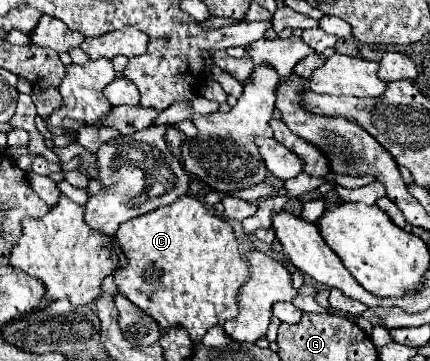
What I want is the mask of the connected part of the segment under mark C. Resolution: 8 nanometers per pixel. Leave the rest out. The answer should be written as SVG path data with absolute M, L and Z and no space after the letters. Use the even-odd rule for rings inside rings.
M182 196L148 216L120 224L116 240L120 240L120 248L128 256L128 268L116 276L118 288L152 316L162 332L180 326L194 342L200 342L208 328L236 318L238 294L250 270L240 256L232 226L210 214L198 198Z

